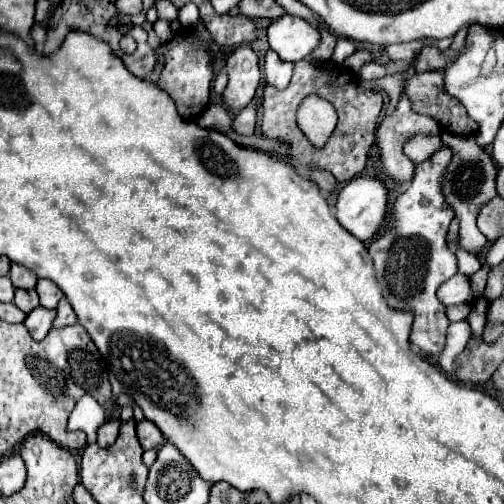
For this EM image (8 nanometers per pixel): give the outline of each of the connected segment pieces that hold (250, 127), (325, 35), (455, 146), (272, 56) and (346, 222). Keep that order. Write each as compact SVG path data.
M252 106L244 108L240 114L236 114L232 128L242 136L252 136L256 128L256 110Z
M318 28L320 30L320 34L322 34L322 44L316 48L316 52L312 54L312 58L314 60L320 60L320 62L328 62L330 60L330 56L332 56L332 52L334 52L334 46L336 46L336 36L334 36L334 42L330 42L330 32L328 30L324 30L324 28Z
M444 132L442 140L456 152L452 158L452 164L448 166L446 174L444 174L444 182L442 182L442 190L446 196L446 202L454 208L456 218L460 220L460 244L464 250L472 252L472 254L480 254L484 250L484 246L488 244L486 236L478 230L476 226L476 216L480 212L480 208L492 200L496 196L496 164L494 160L476 144L474 136L454 136Z
M266 52L264 58L264 74L266 74L266 82L276 86L276 88L286 88L290 78L292 78L292 70L294 66L290 62L284 62L278 58L276 52Z
M358 176L338 194L338 222L362 242L370 242L384 224L388 210L388 188L382 180Z

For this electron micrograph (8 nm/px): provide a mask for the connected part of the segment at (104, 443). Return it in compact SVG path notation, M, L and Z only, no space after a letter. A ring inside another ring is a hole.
M118 420L104 422L98 428L98 446L102 446L102 448L112 446L116 442L116 438L118 438L118 428L120 428L120 422Z

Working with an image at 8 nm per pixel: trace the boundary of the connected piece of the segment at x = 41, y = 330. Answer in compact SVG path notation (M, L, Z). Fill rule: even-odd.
M36 308L36 310L32 310L26 316L26 320L24 320L30 336L34 340L42 340L48 334L48 330L52 328L54 316L56 316L56 310L48 310L48 308Z

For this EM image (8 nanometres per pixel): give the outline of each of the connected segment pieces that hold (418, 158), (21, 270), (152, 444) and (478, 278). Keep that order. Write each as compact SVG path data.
M414 136L406 146L404 146L404 152L406 156L412 160L412 162L422 162L422 160L428 160L432 158L432 154L436 150L442 150L446 148L444 142L440 140L440 136Z
M12 264L10 266L10 280L16 288L24 288L24 290L30 290L36 286L38 278L36 274L32 274L32 270L20 266L20 264Z
M142 420L138 426L136 426L136 432L138 432L138 440L142 444L144 450L150 450L150 448L158 448L164 438L162 438L162 432L150 422L150 420Z
M484 264L476 274L470 276L470 280L472 280L472 292L474 292L476 298L482 298L484 296L484 286L486 286L486 280L488 280L490 270L492 270L492 266Z

